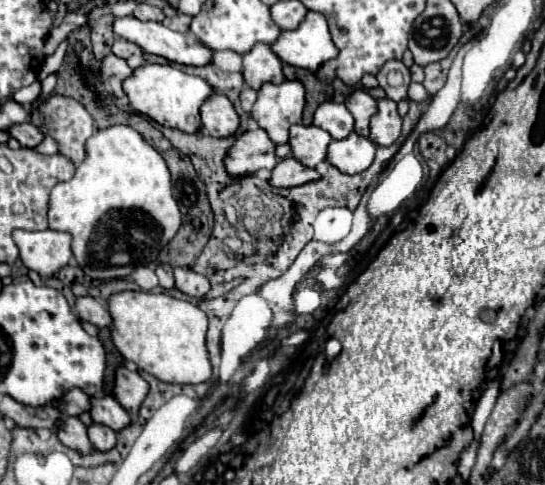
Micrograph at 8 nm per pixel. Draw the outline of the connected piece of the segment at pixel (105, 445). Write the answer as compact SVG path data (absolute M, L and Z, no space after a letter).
M91 424L87 430L89 430L89 440L93 442L97 450L109 452L117 446L117 434L111 428L101 426L101 424Z

